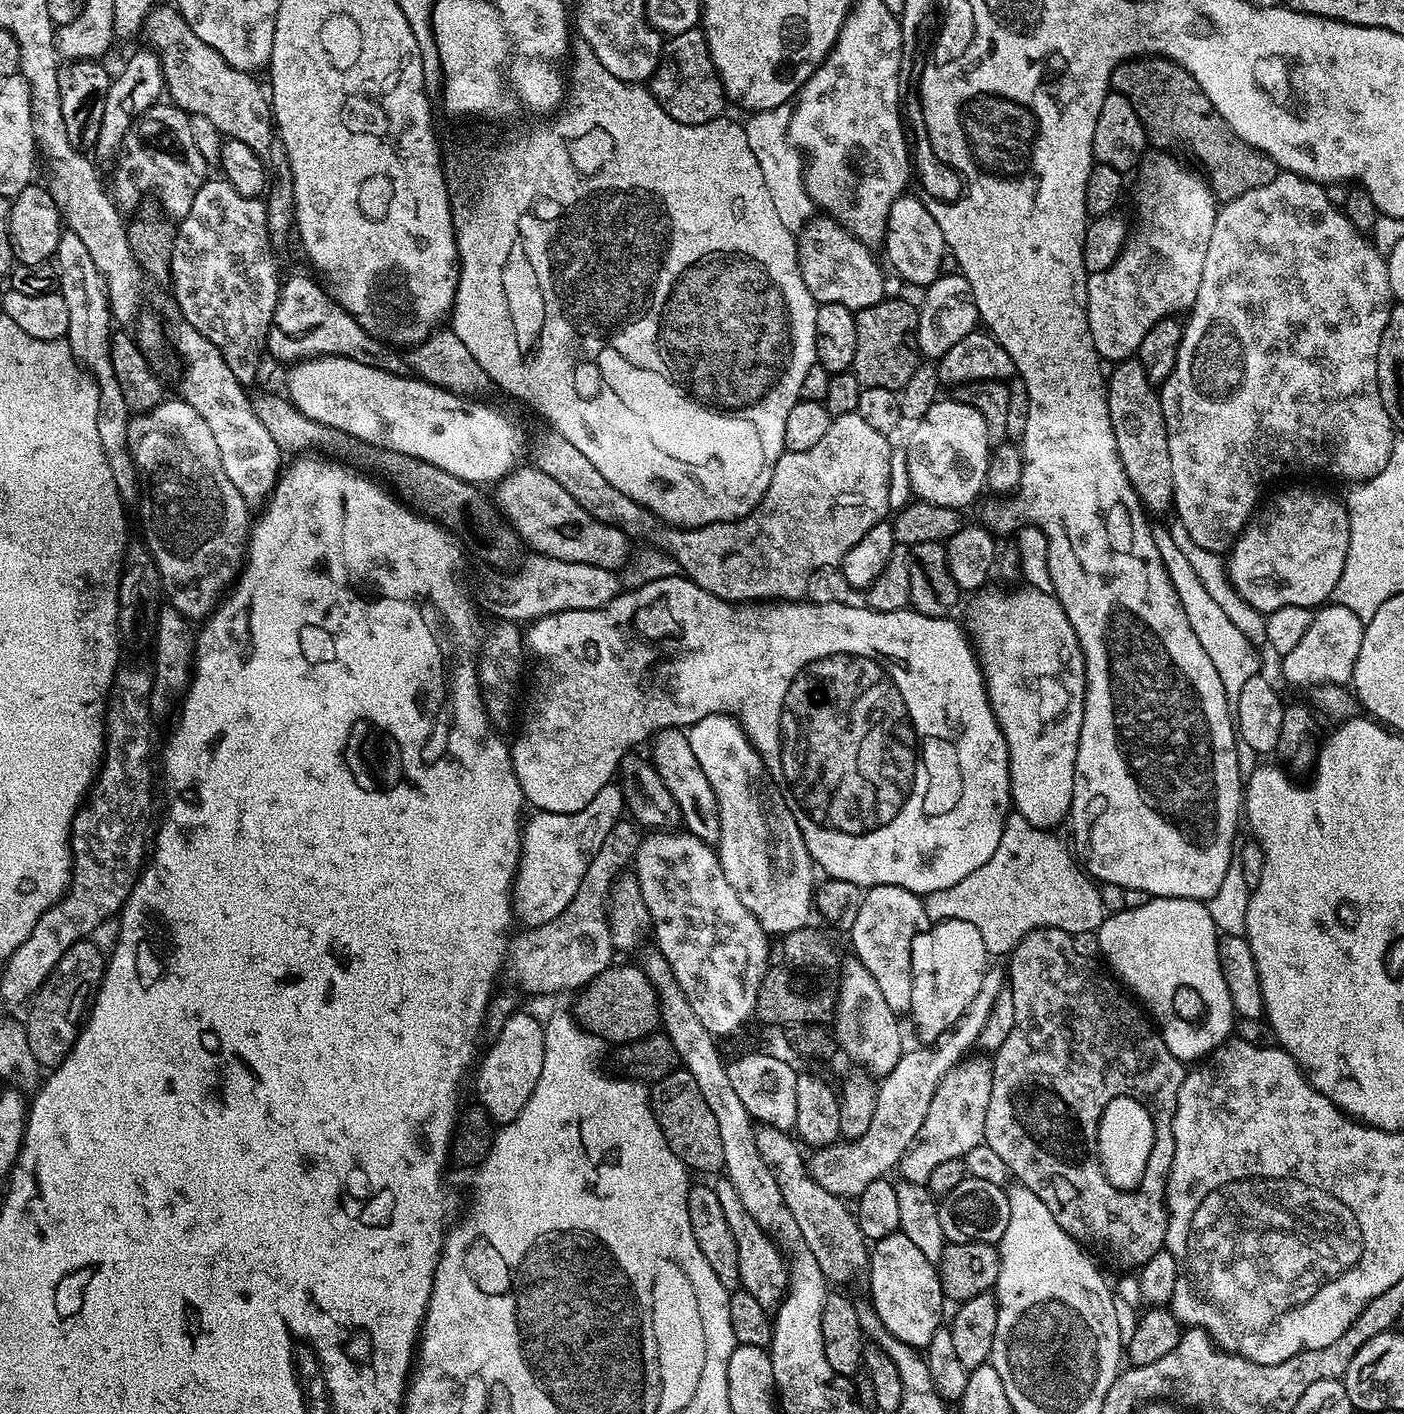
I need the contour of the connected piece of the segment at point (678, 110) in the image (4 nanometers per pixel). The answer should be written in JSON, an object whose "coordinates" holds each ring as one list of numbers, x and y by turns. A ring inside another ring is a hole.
{"coordinates":[[699,27,673,36,663,45,660,65,650,81,650,91,662,110,683,124,705,124,723,113,720,111,726,105,724,87]]}

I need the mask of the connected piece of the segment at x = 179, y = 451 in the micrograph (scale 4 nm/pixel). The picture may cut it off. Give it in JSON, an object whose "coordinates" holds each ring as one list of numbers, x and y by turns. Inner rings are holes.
{"coordinates":[[182,398,165,399,163,404,149,412,137,415,136,421,131,421,130,436,133,441,136,440,140,445,135,445,134,453,136,466,139,468,139,475,143,483,148,483,148,548,152,551,154,565,159,572,162,581,163,591,170,599,170,604,177,609,189,621,200,622,205,619,221,603,222,597,235,585,245,563,246,549,250,539,250,519,248,520,248,511,250,505,244,500,242,494,238,492,237,486,230,482,229,475,226,474,225,467,222,464,222,454,219,453,218,442,214,440,213,431,207,426,205,418,194,410,193,406,187,404]]}

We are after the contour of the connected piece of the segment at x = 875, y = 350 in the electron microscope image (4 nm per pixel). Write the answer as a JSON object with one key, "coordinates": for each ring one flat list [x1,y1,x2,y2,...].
{"coordinates":[[885,298,874,306,861,308,856,312,858,346,854,350,851,371,865,388,885,387,896,392,906,386,918,365,918,356,910,337,913,335,918,319,918,308,914,303]]}

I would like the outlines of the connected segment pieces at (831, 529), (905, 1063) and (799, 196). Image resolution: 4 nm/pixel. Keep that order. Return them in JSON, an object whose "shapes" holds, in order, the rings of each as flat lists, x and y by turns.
{"shapes":[[[857,412,842,414,833,419,830,430,810,450,790,452,785,450,774,466,770,486,763,498,747,516,738,520,720,520,717,524,703,524,701,528,682,528,664,523,640,501,622,494,618,486,610,486,602,474,564,436,551,434,540,445,535,445,535,467,550,474,582,510,586,510,598,522,622,530,630,538,645,536,653,540,655,547,670,554,679,571,688,579,702,586,702,590,713,592,723,600,733,602,796,602,807,597,807,583,816,571,835,569,844,555,870,530,870,526,881,523,892,500,892,440,873,430]],[[996,966,989,967,982,978,978,998,970,1002,966,1014,962,1014,955,1028,931,1046,920,1046,924,1048,916,1048,913,1052,905,1051,893,1070,879,1081,876,1089,876,1109,870,1128,861,1137,827,1144,824,1148,815,1149,812,1156,807,1157,808,1172,814,1182,822,1186,822,1190,830,1190,830,1194,841,1198,859,1198,862,1190,870,1186,870,1182,887,1177,888,1171,891,1168,893,1171,899,1165,904,1151,916,1141,918,1130,922,1130,922,1122,926,1122,930,1098,934,1098,945,1074,961,1063,962,1058,973,1051,972,1047,977,1047,986,1026,986,1018,990,1018,990,1010,1005,988,1005,969,1003,972]],[[787,103,774,106,770,110,753,112,747,117,749,120,744,124,744,133,746,142,750,142,754,158,758,158,758,166,762,166,762,178,766,178,766,186,770,190,770,196,774,198,778,216,782,218,784,225,796,234,801,231,803,225,813,219,814,205,804,183,798,183,798,165,801,163,802,153,799,148,793,146,788,137,792,109,793,105]]]}

